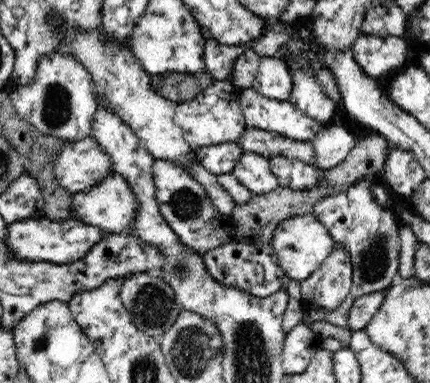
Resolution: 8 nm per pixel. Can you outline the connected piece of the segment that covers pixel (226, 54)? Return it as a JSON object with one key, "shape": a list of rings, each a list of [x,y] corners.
{"shape":[[[210,38],[204,45],[205,69],[215,80],[232,79],[234,61],[244,53],[243,45],[224,45]]]}

